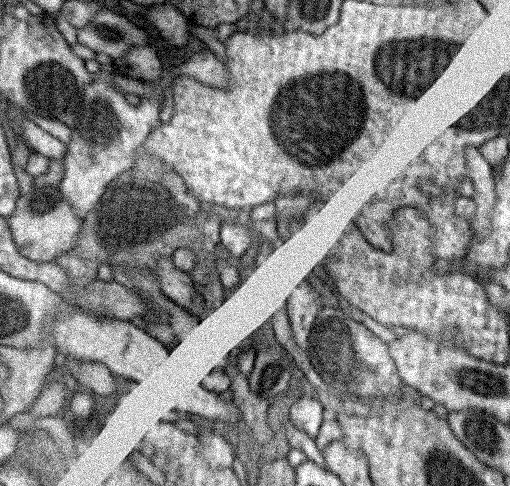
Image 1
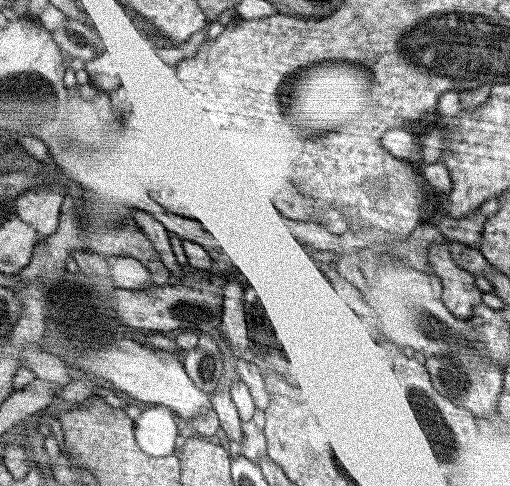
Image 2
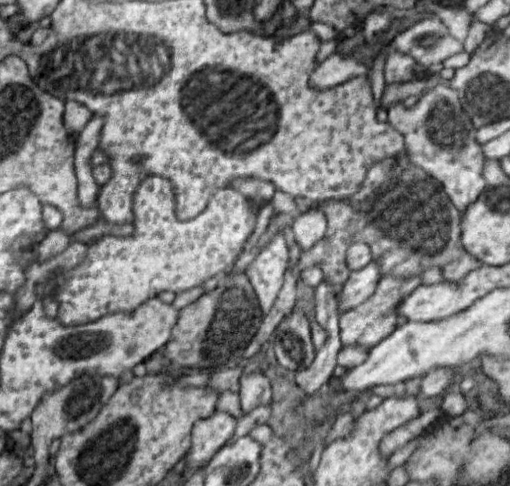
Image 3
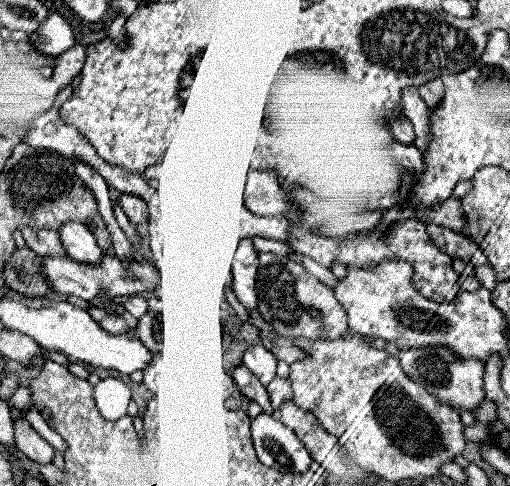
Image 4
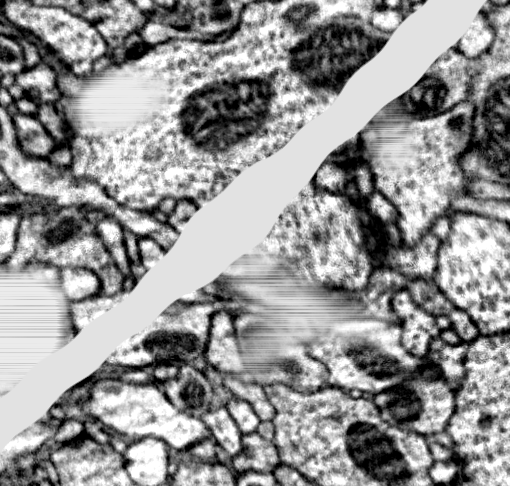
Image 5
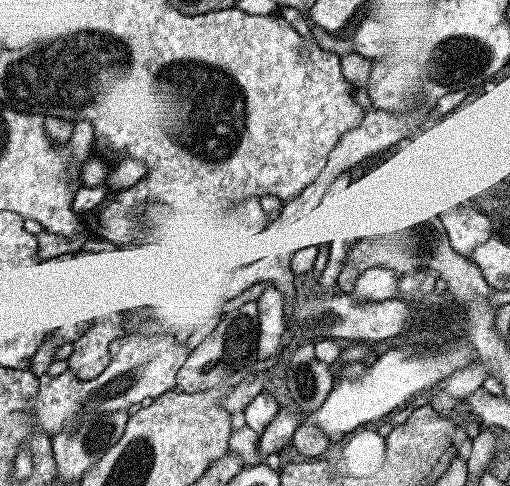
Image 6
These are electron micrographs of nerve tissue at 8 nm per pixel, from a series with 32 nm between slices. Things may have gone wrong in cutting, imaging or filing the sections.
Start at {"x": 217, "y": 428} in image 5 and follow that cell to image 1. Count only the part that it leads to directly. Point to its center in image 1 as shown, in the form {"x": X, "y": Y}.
{"x": 298, "y": 439}

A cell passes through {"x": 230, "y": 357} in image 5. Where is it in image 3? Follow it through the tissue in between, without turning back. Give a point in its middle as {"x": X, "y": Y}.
{"x": 265, "y": 274}

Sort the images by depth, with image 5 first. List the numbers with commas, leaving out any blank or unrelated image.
5, 2, 6, 4, 1, 3

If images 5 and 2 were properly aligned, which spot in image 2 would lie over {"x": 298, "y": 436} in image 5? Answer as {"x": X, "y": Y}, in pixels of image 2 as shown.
{"x": 285, "y": 434}

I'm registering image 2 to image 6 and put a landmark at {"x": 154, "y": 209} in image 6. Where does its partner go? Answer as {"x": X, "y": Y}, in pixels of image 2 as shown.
{"x": 376, "y": 183}

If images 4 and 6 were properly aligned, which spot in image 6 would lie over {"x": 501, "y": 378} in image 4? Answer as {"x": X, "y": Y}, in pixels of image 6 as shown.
{"x": 34, "y": 460}

